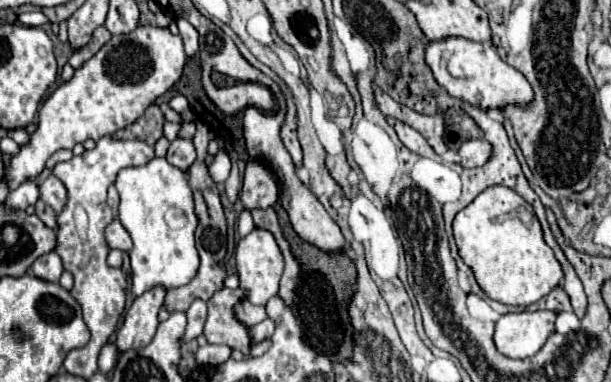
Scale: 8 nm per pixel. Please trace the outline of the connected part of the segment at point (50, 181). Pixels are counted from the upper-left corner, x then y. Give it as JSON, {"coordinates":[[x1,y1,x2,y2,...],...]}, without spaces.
{"coordinates":[[52,174,52,176,48,176,42,182,42,186,40,186,40,198,46,204,50,204,56,214,60,214,60,210,64,210,64,202,68,200,68,192,64,190,64,184,60,182,60,178,56,178]]}

